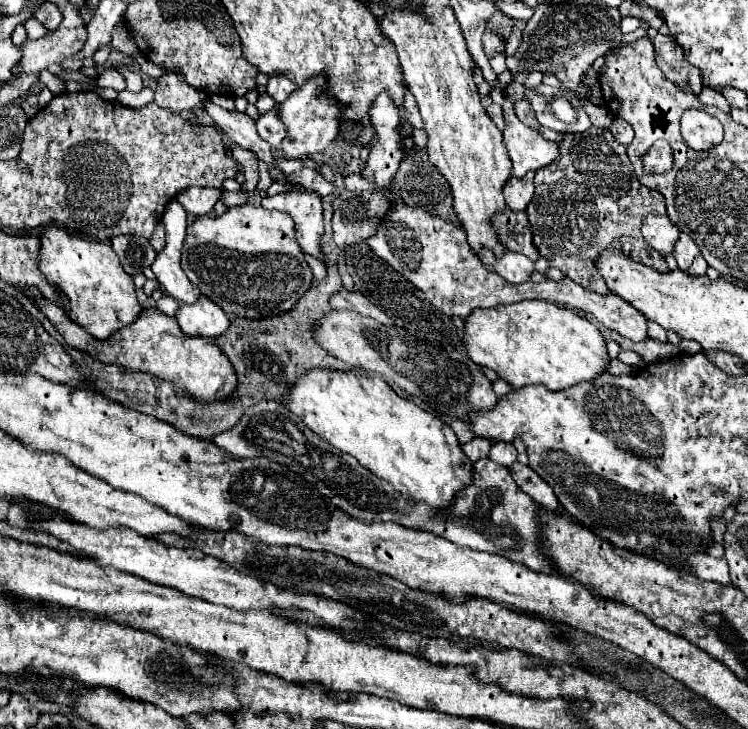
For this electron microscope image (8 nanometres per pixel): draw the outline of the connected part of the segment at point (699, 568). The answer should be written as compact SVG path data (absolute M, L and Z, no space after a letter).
M693 554L693 558L687 558L687 568L701 580L731 584L729 566L725 558L713 558L709 554Z

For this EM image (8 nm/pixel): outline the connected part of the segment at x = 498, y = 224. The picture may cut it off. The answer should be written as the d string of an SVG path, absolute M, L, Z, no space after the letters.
M505 210L501 214L493 216L493 226L499 232L501 242L513 250L513 252L523 252L531 260L539 260L539 250L533 244L533 234L531 234L531 224L525 212L513 212Z

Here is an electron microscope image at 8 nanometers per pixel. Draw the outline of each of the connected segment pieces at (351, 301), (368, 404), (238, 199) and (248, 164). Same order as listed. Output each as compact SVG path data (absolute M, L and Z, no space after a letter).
M345 290L345 292L341 292L341 294L331 298L331 306L335 310L355 310L361 316L375 318L383 326L395 326L395 322L381 308L377 308L369 298L365 298L361 292L347 292Z
M315 368L293 386L285 406L315 434L355 456L371 474L387 480L413 502L451 510L457 494L473 482L473 462L465 456L455 432L415 402L397 396L381 376Z
M223 190L219 200L221 200L227 208L231 208L231 206L239 206L239 204L245 204L245 192L243 192L243 190L237 190L237 192Z
M231 144L231 156L243 168L243 174L245 174L245 186L243 186L243 190L255 192L257 190L257 182L259 182L259 174L257 174L259 160L257 160L257 156L251 150L245 150L245 148L237 146L237 144Z

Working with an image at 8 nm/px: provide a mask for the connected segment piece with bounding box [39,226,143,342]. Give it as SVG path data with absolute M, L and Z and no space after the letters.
M49 226L41 236L39 266L53 282L69 296L71 320L81 324L99 342L109 340L111 334L135 322L141 314L141 304L135 294L133 278L123 270L119 256L109 244L87 242L83 238L69 236L65 230Z

